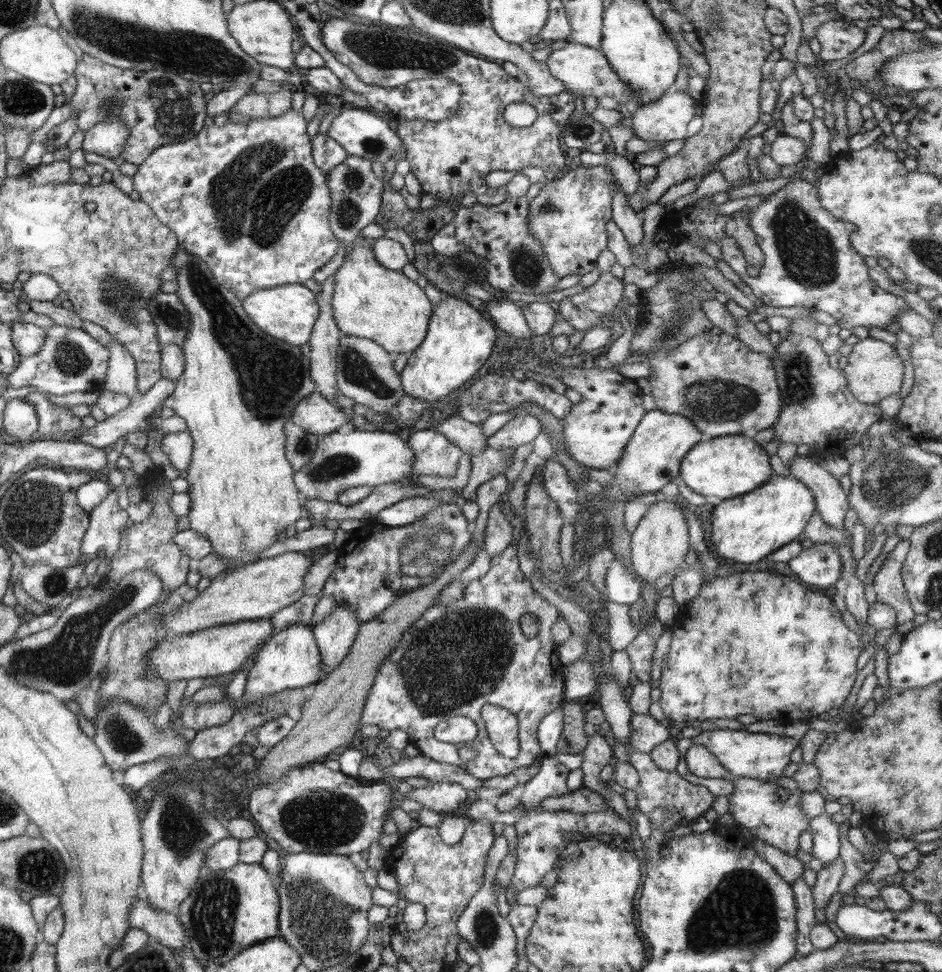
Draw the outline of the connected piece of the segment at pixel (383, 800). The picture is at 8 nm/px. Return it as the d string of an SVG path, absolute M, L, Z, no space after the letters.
M314 762L302 768L290 768L286 776L270 784L256 784L256 788L249 791L246 808L250 813L249 818L255 820L257 828L278 842L283 853L308 852L348 856L368 850L370 844L382 836L384 818L390 810L390 798L392 802L394 800L390 787L384 780L364 785L356 777L348 776L342 771L332 771L324 762Z

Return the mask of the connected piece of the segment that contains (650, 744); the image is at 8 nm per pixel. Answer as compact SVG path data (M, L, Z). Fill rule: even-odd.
M634 714L631 719L630 745L644 753L651 753L670 738L670 732L649 714Z

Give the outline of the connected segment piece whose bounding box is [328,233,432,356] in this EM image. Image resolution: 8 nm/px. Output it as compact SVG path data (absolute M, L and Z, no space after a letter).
M360 233L354 239L352 249L347 252L341 267L334 273L334 293L330 306L333 308L333 317L340 331L346 335L364 337L383 345L388 352L394 355L405 353L407 356L423 343L426 338L426 328L430 326L432 316L432 302L426 298L422 288L408 279L402 270L388 270L376 261L366 237Z

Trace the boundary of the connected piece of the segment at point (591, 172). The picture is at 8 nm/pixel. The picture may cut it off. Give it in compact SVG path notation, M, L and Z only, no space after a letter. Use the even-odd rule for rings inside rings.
M572 166L568 173L561 174L543 185L541 192L530 199L528 207L528 230L540 240L540 246L550 262L552 272L560 279L572 274L588 274L596 265L602 250L607 249L607 225L612 219L612 194L621 188L615 175L604 166L581 167Z

